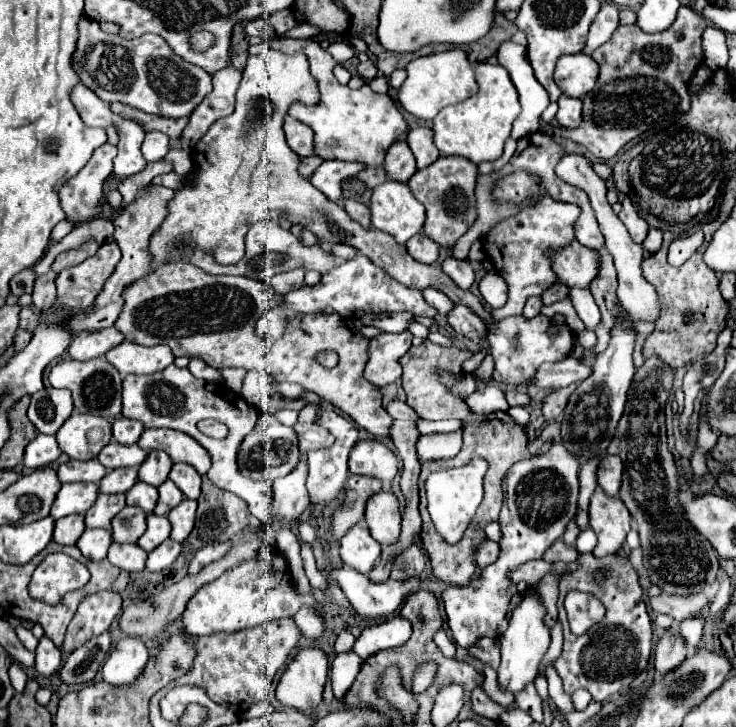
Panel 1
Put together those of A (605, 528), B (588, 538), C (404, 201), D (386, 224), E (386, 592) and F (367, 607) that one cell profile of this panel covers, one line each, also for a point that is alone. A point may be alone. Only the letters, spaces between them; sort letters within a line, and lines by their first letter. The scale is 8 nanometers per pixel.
A
B
C D
E F

